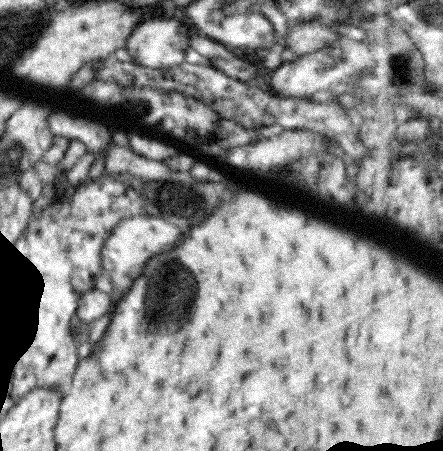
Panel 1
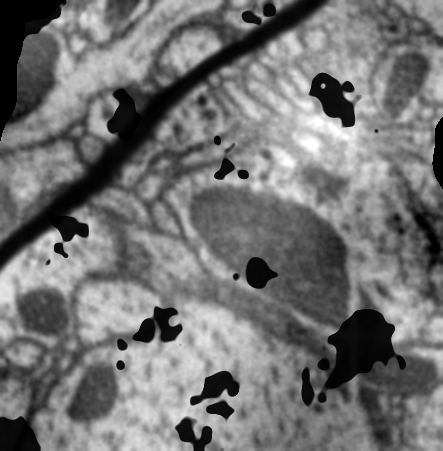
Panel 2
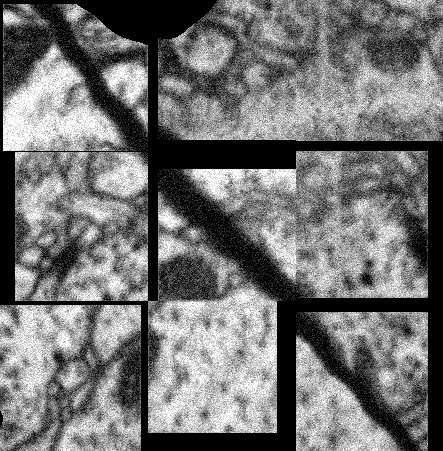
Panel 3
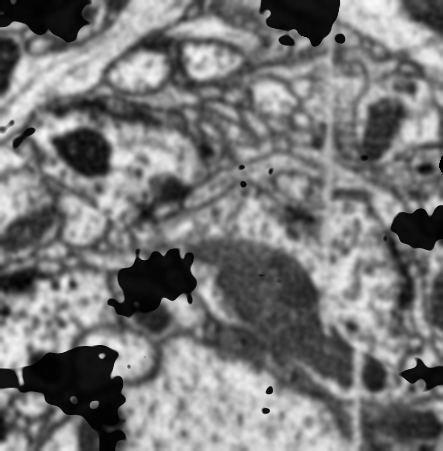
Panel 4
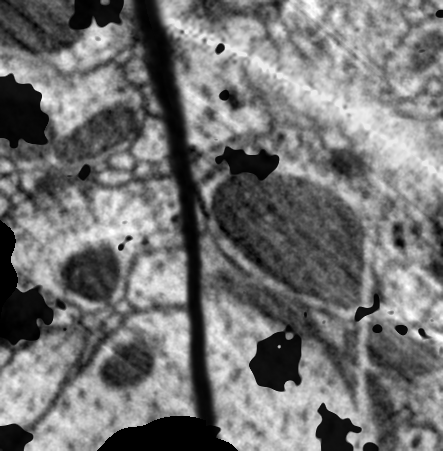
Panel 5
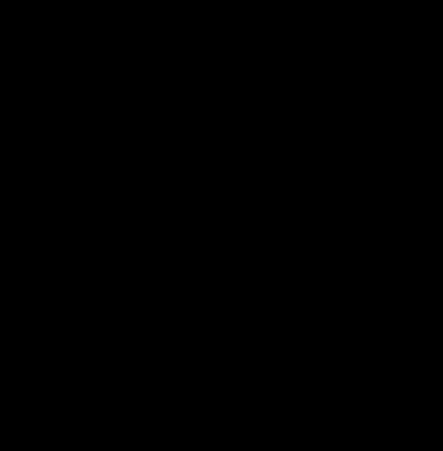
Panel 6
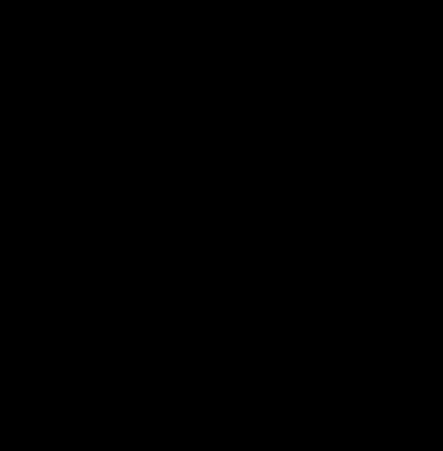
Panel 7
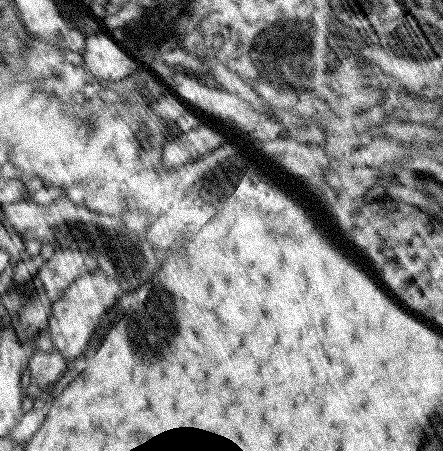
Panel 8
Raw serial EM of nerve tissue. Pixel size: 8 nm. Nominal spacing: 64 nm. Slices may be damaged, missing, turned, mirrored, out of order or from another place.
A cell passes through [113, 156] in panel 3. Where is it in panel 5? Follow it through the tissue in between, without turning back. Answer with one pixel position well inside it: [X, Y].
[159, 142]

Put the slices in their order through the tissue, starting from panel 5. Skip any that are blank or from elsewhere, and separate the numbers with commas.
5, 2, 4, 3, 1, 8

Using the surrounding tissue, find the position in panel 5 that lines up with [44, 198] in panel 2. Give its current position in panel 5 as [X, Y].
[76, 128]

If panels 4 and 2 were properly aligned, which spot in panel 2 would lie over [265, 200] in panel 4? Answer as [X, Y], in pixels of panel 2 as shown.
[288, 160]

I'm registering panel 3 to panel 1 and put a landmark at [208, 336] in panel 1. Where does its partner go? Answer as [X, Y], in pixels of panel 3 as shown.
[169, 390]

